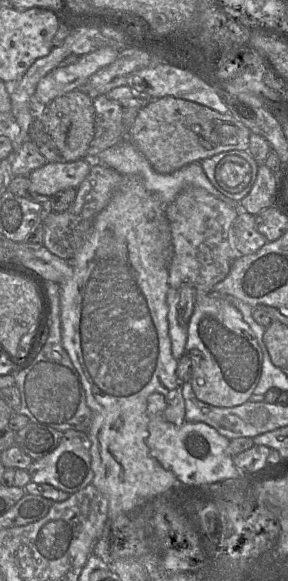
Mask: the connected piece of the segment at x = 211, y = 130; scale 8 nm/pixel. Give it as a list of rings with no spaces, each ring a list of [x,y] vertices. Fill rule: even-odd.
[[[165,96],[151,100],[139,110],[128,129],[127,138],[161,174],[170,174],[221,152],[248,150],[251,131],[232,114],[222,114],[207,106]]]

